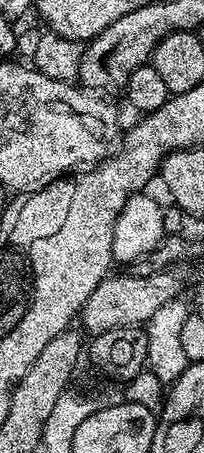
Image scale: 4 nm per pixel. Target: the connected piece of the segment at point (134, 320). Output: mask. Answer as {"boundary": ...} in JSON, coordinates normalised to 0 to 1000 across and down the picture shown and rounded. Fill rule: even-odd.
{"boundary":[[[833,587],[799,600],[765,600],[735,609],[569,609],[539,605],[515,611],[466,640],[446,640],[446,658],[397,680],[387,691],[387,715],[422,735],[456,742],[505,737],[525,728],[583,728],[588,724],[667,724],[725,715],[740,693],[804,675],[814,667],[873,660],[907,636],[907,609],[892,594]]]}

